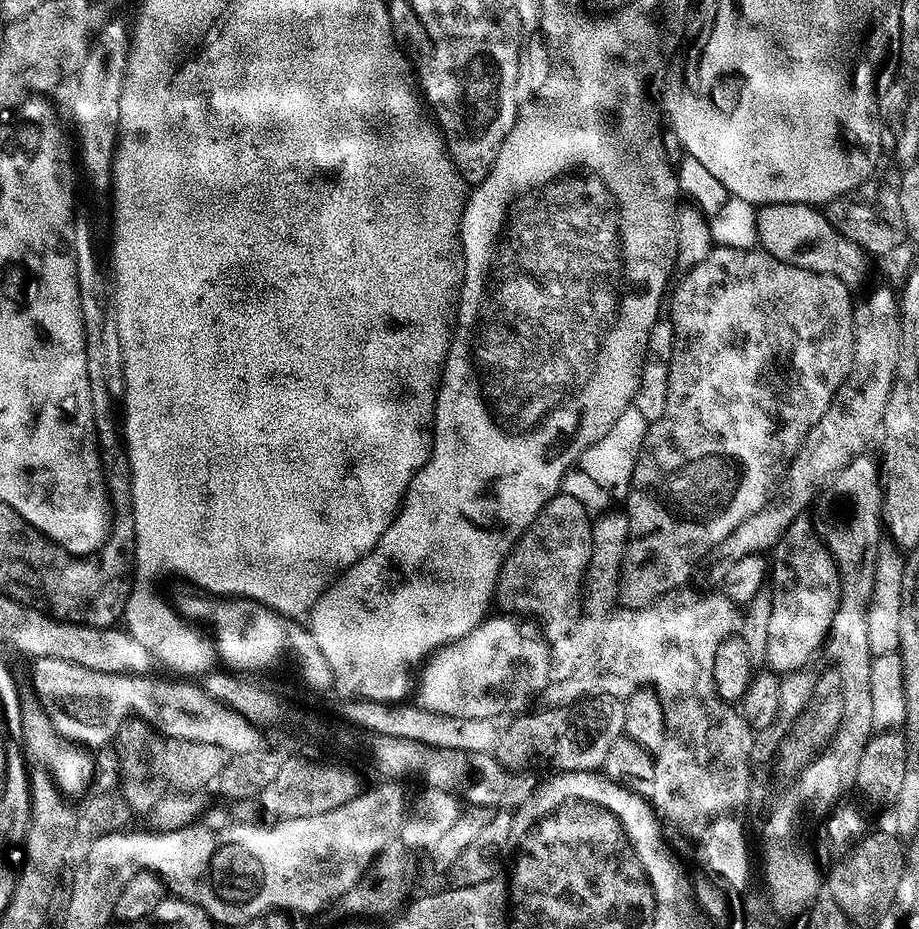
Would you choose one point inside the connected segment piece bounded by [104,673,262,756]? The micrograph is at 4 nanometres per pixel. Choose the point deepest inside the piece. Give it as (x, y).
(183, 711)

